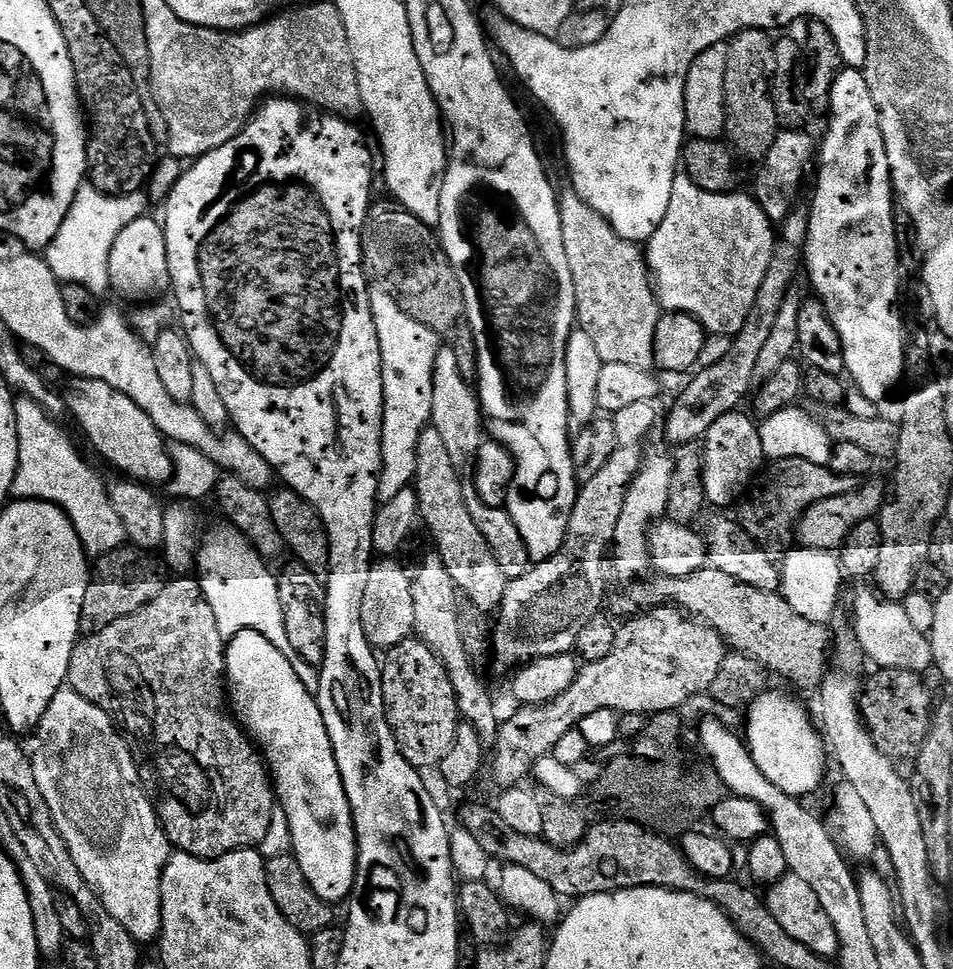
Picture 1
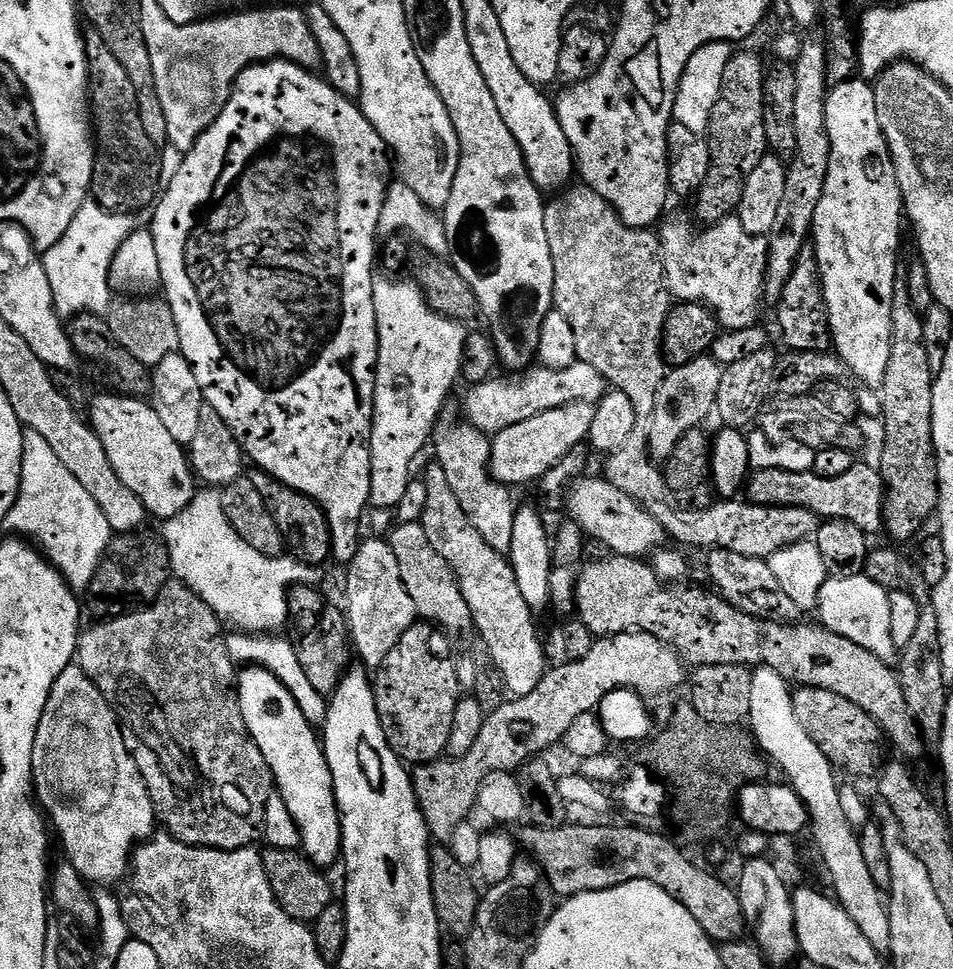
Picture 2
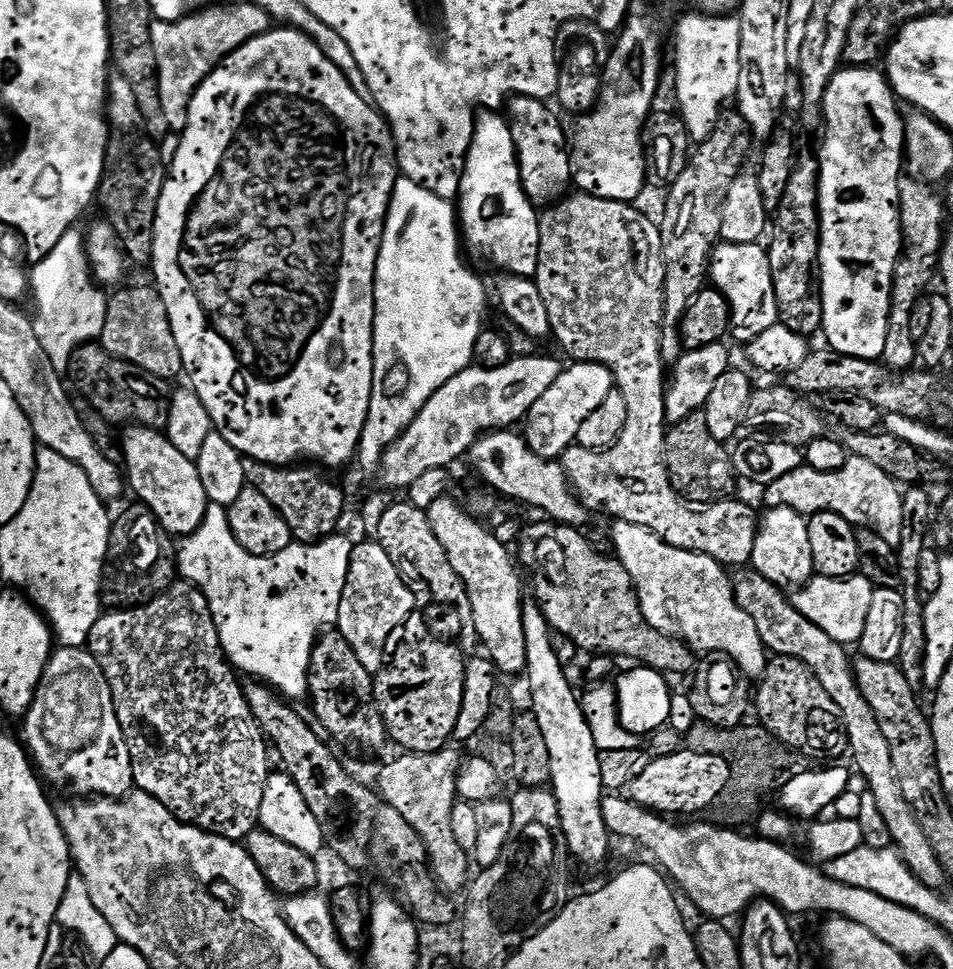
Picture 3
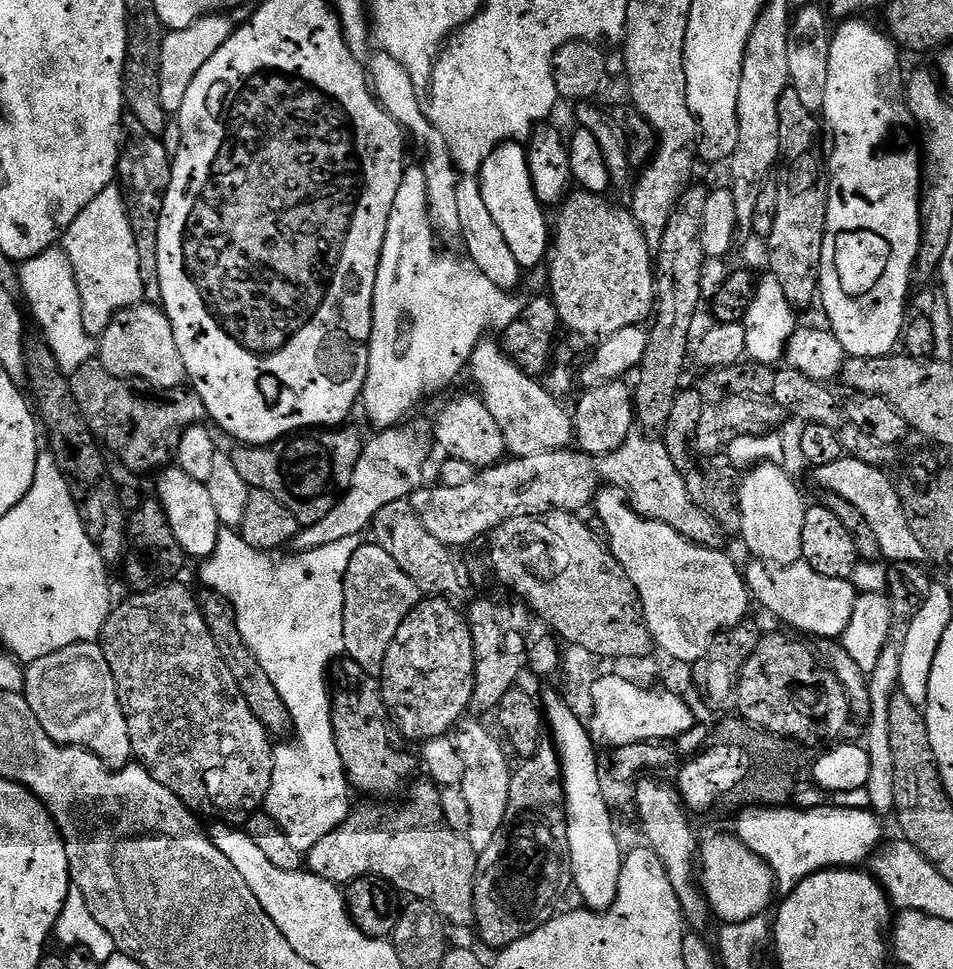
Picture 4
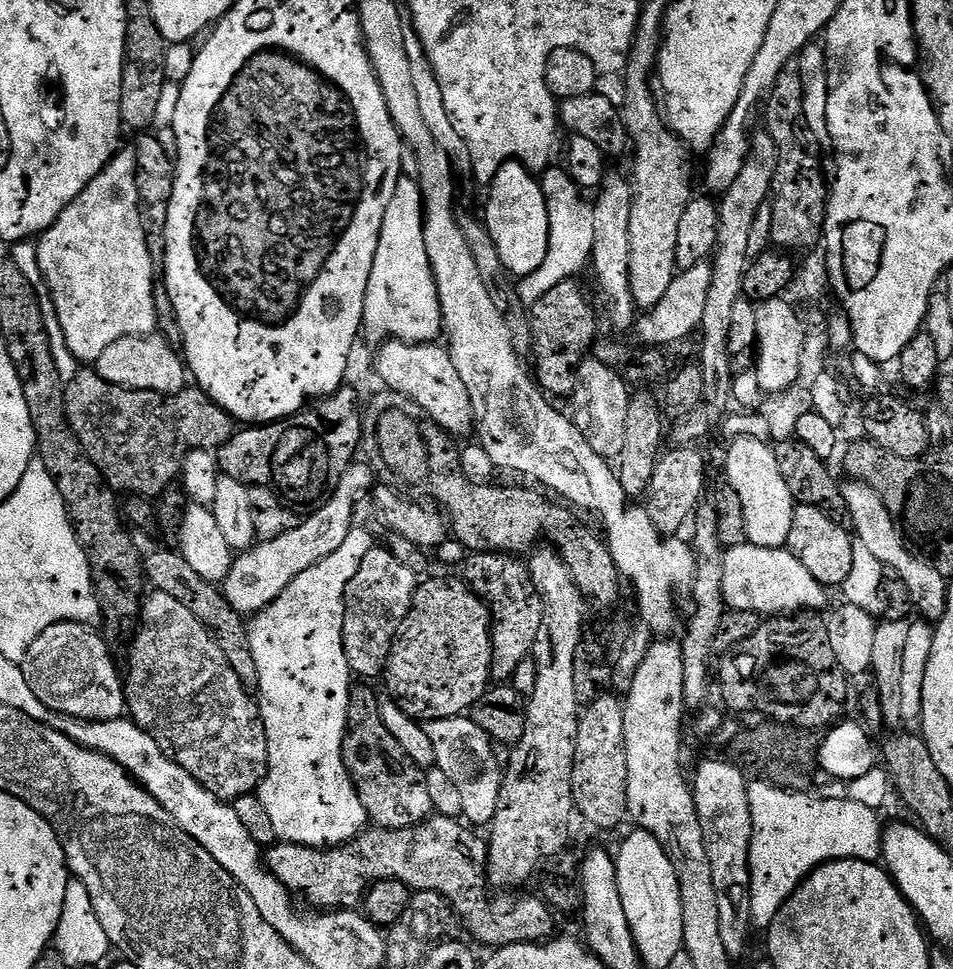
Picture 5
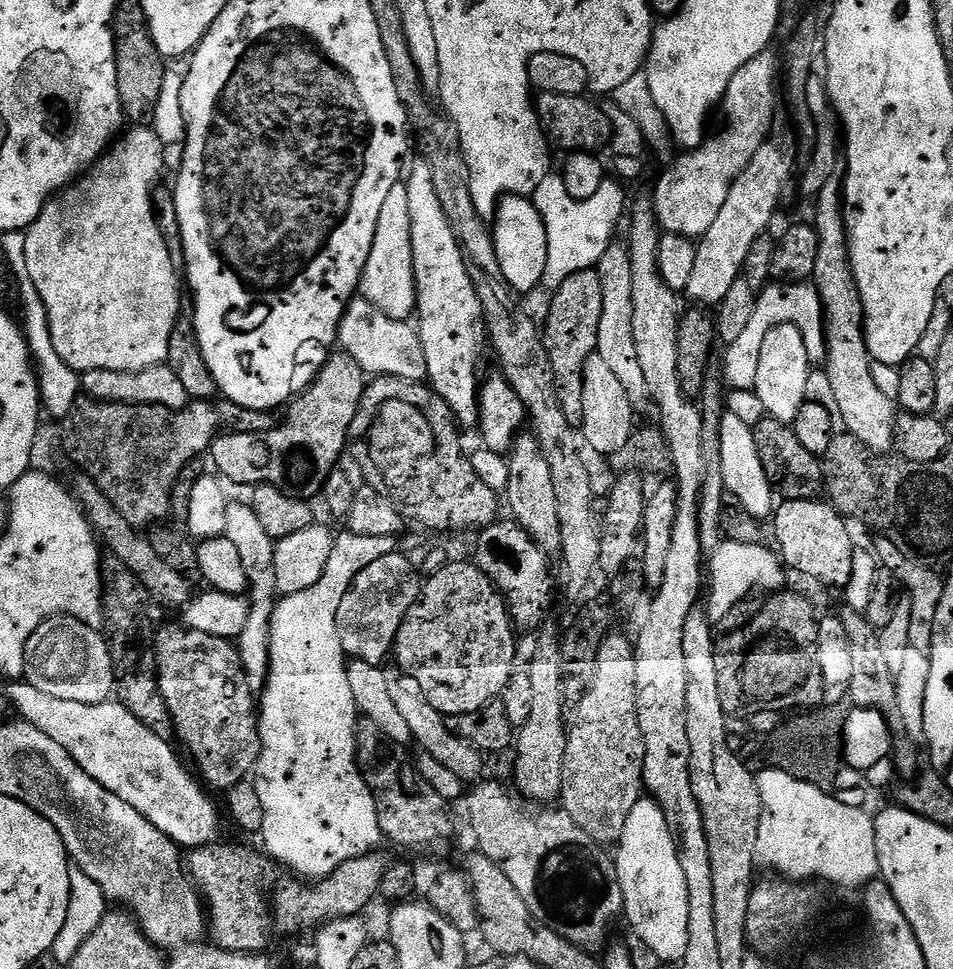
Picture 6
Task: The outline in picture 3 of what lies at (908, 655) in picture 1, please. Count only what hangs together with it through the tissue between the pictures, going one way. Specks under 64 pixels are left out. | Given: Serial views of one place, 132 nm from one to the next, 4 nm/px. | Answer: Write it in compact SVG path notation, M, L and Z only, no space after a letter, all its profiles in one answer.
M859 574L846 576L842 580L813 575L807 584L791 593L790 599L799 612L806 614L806 618L810 618L814 626L826 630L826 634L830 634L832 640L852 646L860 641L862 632L866 630L873 591L874 585Z

